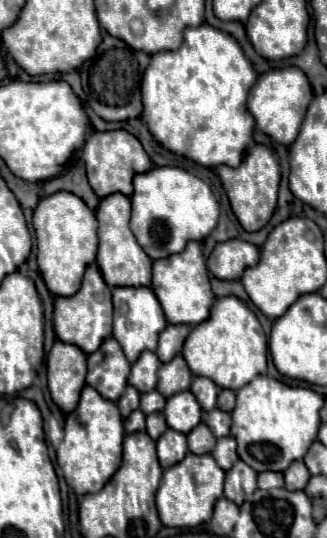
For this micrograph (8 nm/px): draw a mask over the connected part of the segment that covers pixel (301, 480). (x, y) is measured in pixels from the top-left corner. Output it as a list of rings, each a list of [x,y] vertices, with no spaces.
[[[293,461],[283,475],[285,475],[285,489],[287,491],[305,489],[305,485],[311,477],[311,473],[307,473],[307,467],[303,465],[303,461]]]

